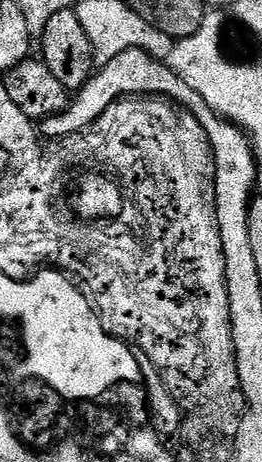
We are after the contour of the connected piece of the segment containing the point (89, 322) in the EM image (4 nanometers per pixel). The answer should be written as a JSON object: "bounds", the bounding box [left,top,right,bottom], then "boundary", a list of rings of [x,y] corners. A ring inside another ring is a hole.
{"bounds":[28,270,136,399],"boundary":[[[46,270],[30,278],[28,285],[28,343],[35,361],[32,370],[40,374],[40,378],[48,378],[48,386],[59,397],[70,399],[73,396],[83,397],[99,394],[108,386],[108,382],[116,382],[116,378],[135,378],[136,364],[128,358],[129,351],[116,341],[110,340],[101,329],[99,317],[94,316],[90,304],[86,303],[82,294],[72,284],[67,283],[58,270]]]}

